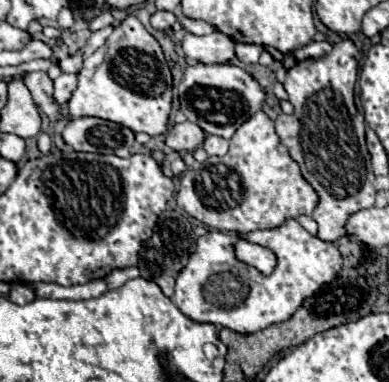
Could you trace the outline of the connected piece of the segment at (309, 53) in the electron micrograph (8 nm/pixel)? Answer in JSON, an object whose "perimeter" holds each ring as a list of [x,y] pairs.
{"perimeter":[[[323,40],[323,42],[309,42],[307,46],[295,50],[295,58],[297,60],[305,60],[305,58],[319,58],[319,56],[325,56],[329,52],[329,44]]]}

